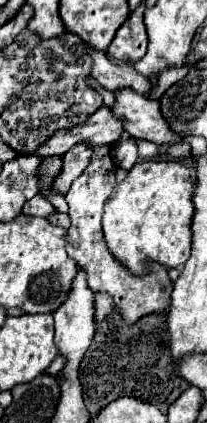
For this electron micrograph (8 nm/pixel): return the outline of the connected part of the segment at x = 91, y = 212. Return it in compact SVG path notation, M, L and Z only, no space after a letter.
M93 146L93 156L85 172L77 180L73 180L69 192L65 194L65 200L69 204L69 218L71 218L71 226L67 230L67 240L69 240L67 254L79 266L85 268L89 288L111 294L125 322L133 324L145 314L163 312L163 310L167 312L171 304L171 278L167 274L167 268L161 268L159 264L151 264L145 276L133 276L133 272L129 272L129 268L125 268L125 264L121 264L109 252L101 232L101 216L103 216L103 204L111 196L115 186L117 186L115 164L111 160L109 146Z

